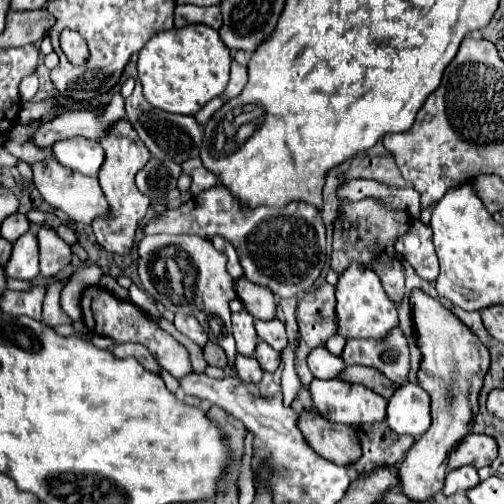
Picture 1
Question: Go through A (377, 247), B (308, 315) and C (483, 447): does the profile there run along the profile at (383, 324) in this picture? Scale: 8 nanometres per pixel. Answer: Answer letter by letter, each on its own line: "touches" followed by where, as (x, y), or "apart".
A: touches (377, 276)
B: touches (335, 309)
C: apart

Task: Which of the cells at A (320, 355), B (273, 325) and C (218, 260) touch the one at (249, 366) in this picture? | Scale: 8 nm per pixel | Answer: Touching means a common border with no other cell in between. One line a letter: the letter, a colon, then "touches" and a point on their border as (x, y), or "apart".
A: apart
B: apart
C: touches (234, 365)

